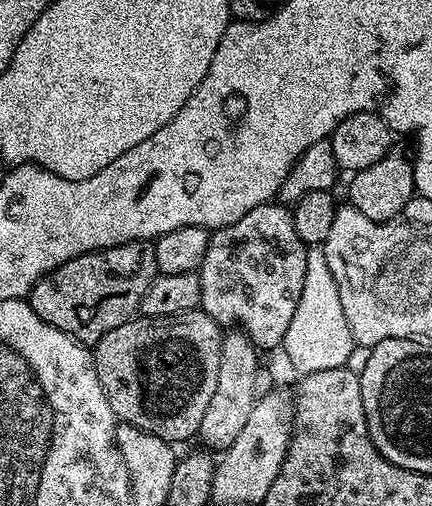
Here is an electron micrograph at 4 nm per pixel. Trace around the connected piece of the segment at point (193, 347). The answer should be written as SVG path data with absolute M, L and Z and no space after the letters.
M200 309L171 317L134 317L119 325L119 329L111 329L111 333L107 333L92 348L92 353L103 393L107 393L114 415L120 422L135 425L174 445L180 445L192 435L194 438L200 432L207 405L211 405L211 393L215 393L222 334L221 324Z

